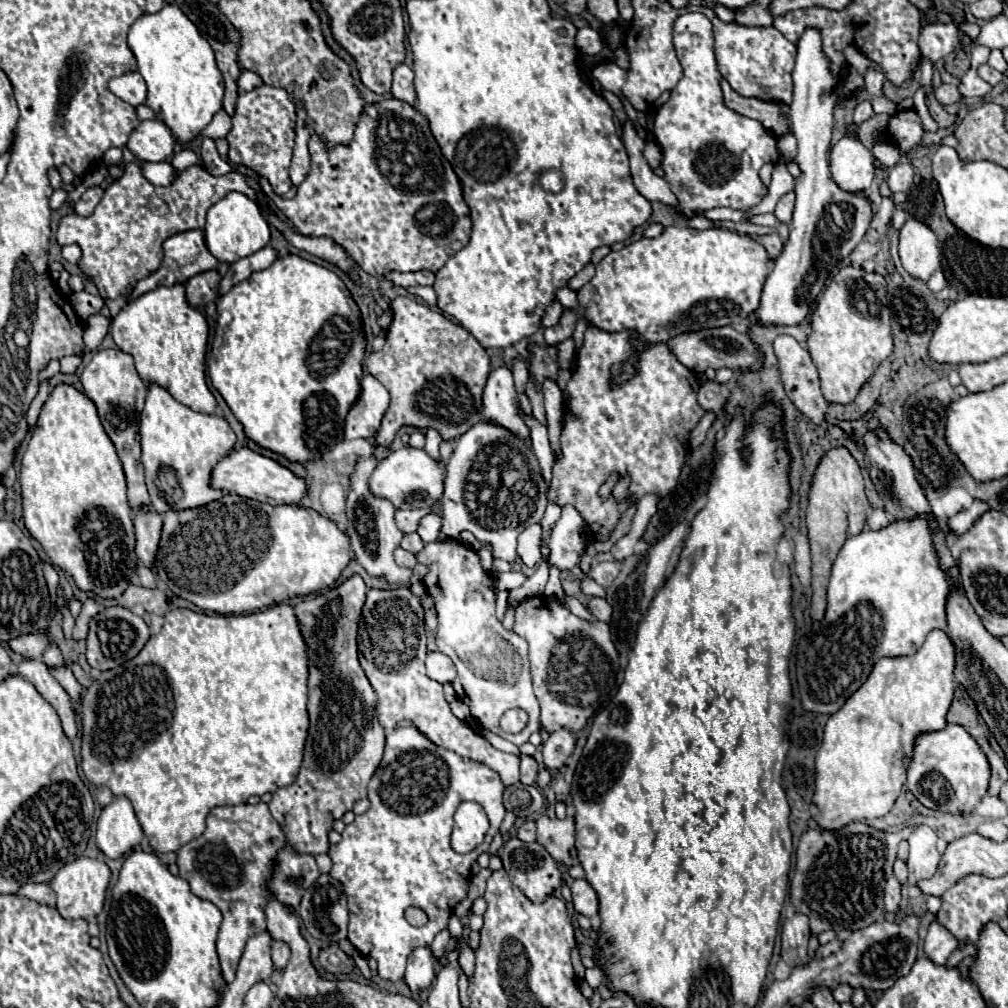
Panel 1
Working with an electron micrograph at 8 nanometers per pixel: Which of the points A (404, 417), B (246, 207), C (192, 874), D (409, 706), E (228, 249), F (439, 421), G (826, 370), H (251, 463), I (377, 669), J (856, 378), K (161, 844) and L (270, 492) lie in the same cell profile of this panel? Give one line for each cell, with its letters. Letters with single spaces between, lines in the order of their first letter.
A F
B E
C
D I
G J
H L
K

